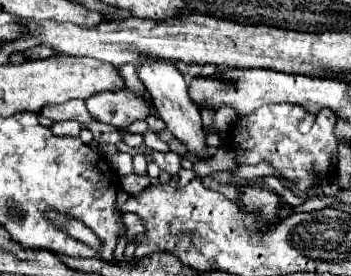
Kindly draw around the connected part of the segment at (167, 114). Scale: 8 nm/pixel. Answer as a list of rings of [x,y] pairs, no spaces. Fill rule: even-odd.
[[[148,59],[148,61],[140,61],[136,63],[138,69],[138,77],[144,83],[144,87],[148,89],[148,93],[152,95],[152,101],[156,105],[158,117],[166,123],[168,131],[182,143],[186,145],[188,153],[196,155],[198,159],[208,159],[208,145],[206,145],[206,133],[204,133],[204,125],[202,125],[202,117],[200,117],[200,107],[196,107],[196,103],[192,103],[188,99],[188,87],[186,81],[182,77],[182,73],[174,67],[172,61],[162,61],[162,59]]]

